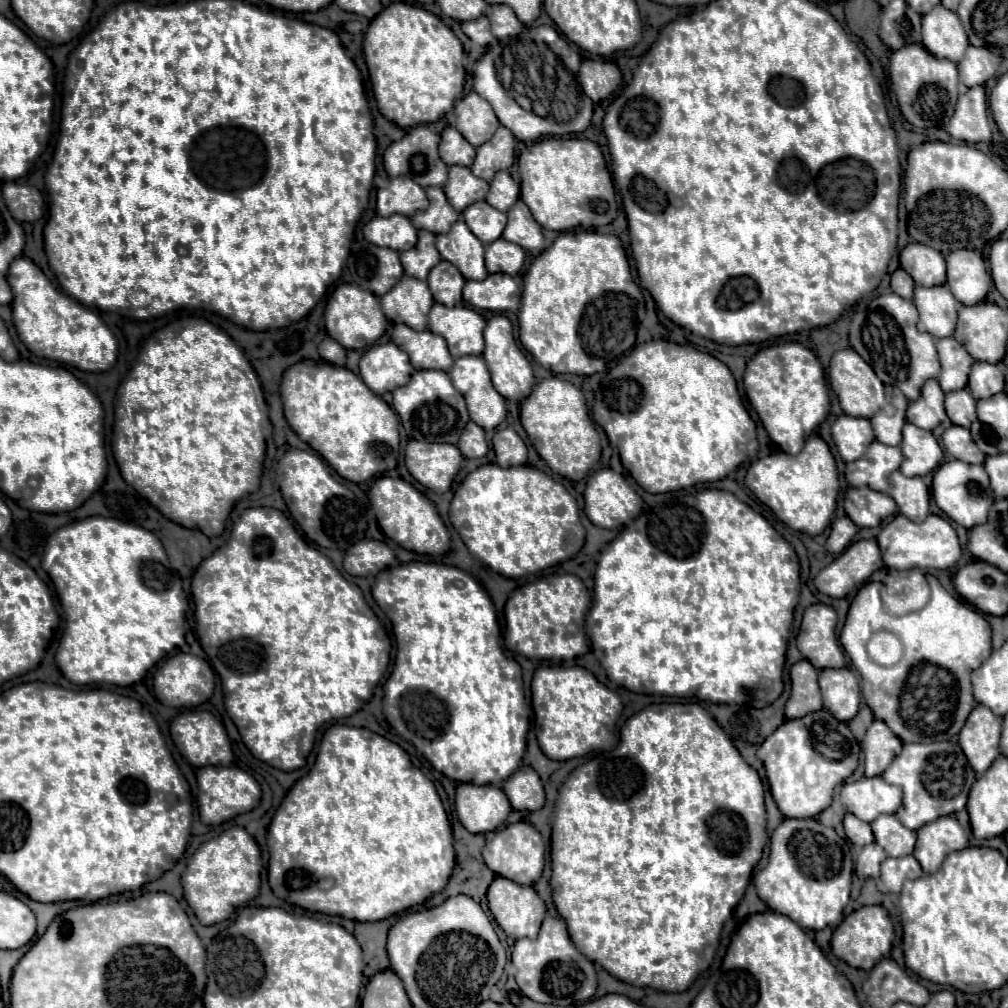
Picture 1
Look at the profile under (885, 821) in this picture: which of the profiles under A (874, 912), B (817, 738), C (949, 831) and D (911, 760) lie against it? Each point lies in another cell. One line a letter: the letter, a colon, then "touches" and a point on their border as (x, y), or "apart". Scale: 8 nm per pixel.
A: apart
B: apart
C: touches (915, 842)
D: touches (904, 824)

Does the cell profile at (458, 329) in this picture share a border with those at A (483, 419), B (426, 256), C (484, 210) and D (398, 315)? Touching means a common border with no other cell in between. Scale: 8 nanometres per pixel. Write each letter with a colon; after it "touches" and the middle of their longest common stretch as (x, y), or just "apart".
A: touches (468, 354)
B: apart
C: apart
D: touches (428, 314)

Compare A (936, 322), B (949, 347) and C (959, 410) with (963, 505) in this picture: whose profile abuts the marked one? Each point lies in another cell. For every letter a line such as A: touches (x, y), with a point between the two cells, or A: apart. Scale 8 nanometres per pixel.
A: apart
B: apart
C: apart

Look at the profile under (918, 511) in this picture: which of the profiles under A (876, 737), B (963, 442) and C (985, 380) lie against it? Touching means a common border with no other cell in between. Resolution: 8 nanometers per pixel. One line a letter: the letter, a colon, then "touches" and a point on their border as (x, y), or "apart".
A: apart
B: apart
C: apart

